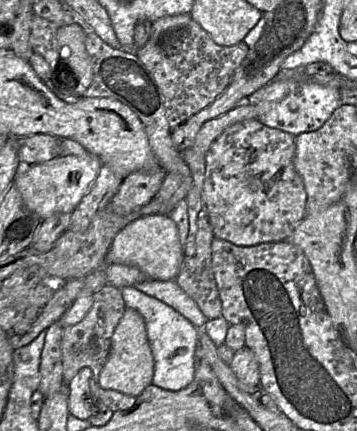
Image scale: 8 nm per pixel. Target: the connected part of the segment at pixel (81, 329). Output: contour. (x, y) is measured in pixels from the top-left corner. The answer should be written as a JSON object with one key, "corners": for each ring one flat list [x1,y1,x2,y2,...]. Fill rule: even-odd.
{"corners":[[106,285,94,293,93,299,90,311,81,322,63,328,62,361,64,381,67,385,81,369,89,368,92,372,91,390,98,401,104,403,114,412,129,410,135,405,136,397,103,388,99,384,100,373,110,353,112,337,127,309,122,296,122,289]]}

